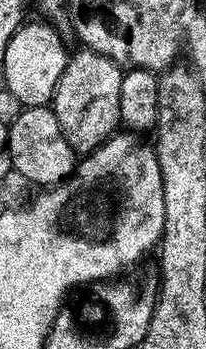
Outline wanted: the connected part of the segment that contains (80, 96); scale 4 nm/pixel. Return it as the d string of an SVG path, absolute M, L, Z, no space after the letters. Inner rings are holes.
M81 48L78 51L74 51L67 59L61 82L55 87L53 107L66 140L78 155L84 156L99 148L120 129L121 124L116 122L115 112L120 112L123 70L111 59L91 49Z

